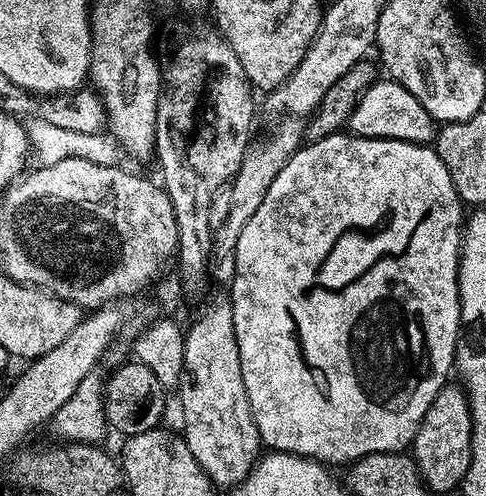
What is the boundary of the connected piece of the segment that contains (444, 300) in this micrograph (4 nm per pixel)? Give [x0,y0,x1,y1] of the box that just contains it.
[232,131,466,463]

